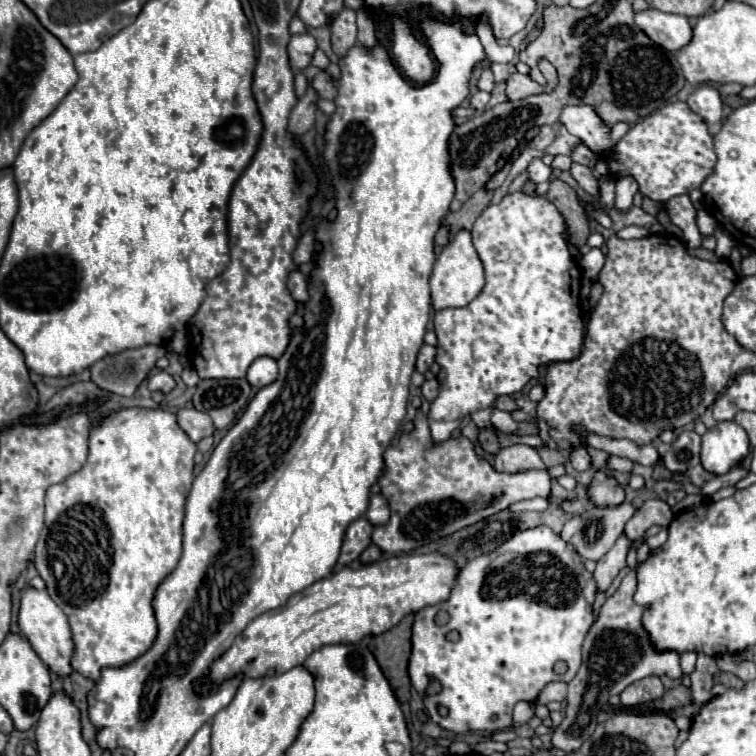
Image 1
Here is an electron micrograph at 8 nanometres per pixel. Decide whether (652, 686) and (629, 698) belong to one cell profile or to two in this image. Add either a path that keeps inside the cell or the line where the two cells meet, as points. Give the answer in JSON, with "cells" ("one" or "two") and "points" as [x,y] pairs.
{"cells":"one","points":[[639,686]]}

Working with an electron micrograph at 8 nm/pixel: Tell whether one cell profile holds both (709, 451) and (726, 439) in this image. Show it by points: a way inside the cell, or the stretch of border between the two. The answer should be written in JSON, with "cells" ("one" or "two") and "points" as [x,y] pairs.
{"cells":"one","points":[[719,448]]}

